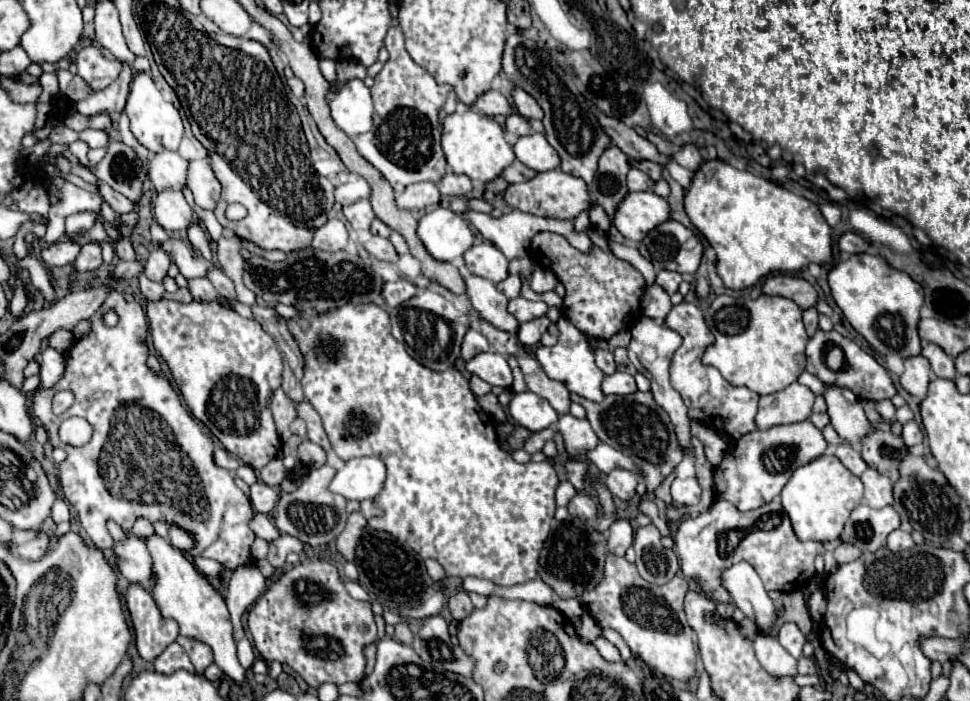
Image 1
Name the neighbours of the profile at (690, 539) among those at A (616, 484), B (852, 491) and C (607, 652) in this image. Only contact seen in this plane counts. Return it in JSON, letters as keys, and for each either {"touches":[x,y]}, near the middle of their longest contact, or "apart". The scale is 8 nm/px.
{"A":"apart","B":{"touches":[792,526]},"C":"apart"}

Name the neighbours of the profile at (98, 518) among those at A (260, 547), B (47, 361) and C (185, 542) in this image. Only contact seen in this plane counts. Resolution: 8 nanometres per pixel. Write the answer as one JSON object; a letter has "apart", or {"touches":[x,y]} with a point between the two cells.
{"A":{"touches":[250,550]},"B":{"touches":[60,378]},"C":{"touches":[187,532]}}

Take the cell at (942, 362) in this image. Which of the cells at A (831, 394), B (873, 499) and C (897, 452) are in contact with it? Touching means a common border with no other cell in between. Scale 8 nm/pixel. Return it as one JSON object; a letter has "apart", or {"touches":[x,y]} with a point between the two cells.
{"A":"apart","B":"apart","C":"apart"}

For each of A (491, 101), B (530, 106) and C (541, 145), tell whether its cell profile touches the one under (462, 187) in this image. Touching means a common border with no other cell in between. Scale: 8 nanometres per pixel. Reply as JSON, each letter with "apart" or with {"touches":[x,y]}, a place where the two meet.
{"A":"apart","B":"apart","C":"apart"}

